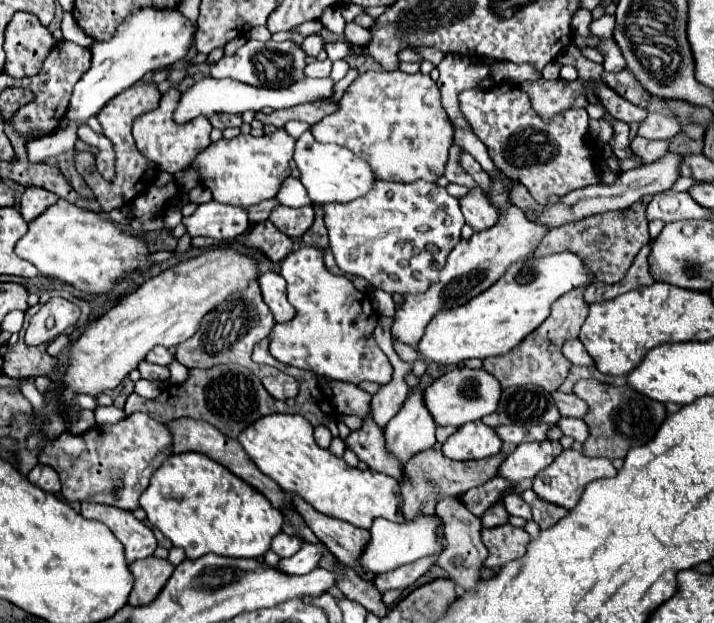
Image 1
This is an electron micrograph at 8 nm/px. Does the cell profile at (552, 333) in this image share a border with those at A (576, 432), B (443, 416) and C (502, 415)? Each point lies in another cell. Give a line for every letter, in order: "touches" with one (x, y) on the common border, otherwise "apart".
A: apart
B: touches (493, 376)
C: touches (526, 384)

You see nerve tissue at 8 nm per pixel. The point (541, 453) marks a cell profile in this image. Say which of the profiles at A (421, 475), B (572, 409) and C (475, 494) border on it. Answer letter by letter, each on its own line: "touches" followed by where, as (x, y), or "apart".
A: touches (504, 460)
B: apart
C: touches (507, 479)

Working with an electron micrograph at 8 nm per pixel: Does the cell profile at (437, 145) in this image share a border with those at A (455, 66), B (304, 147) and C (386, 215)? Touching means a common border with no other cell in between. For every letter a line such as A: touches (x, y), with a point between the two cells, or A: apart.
A: touches (443, 106)
B: touches (345, 148)
C: touches (404, 182)

